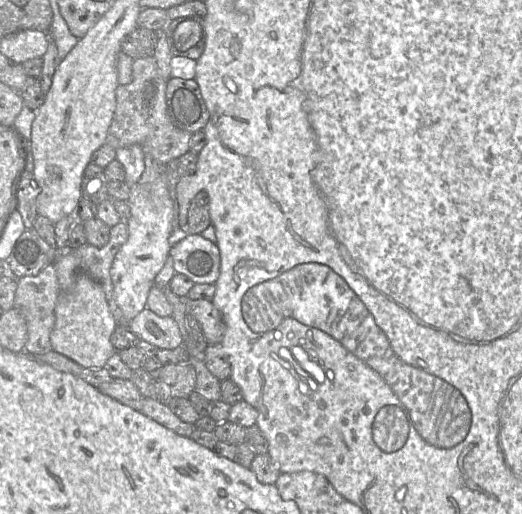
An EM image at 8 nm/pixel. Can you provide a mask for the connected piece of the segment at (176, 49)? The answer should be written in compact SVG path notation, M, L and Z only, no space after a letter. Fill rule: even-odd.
M187 17L169 22L164 30L173 56L197 61L205 48L204 18Z

